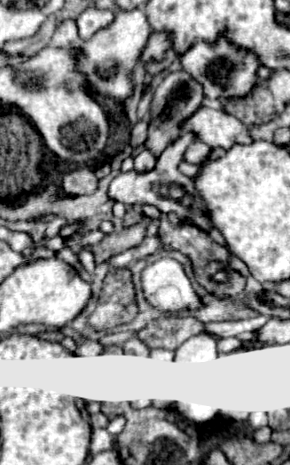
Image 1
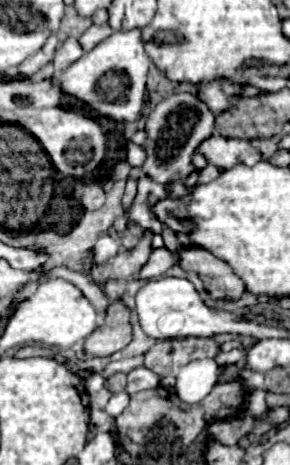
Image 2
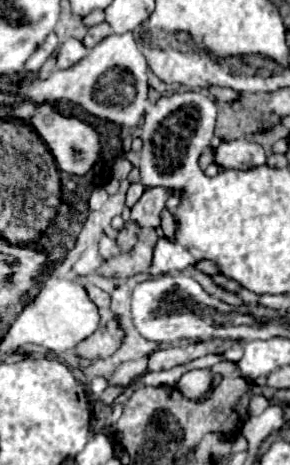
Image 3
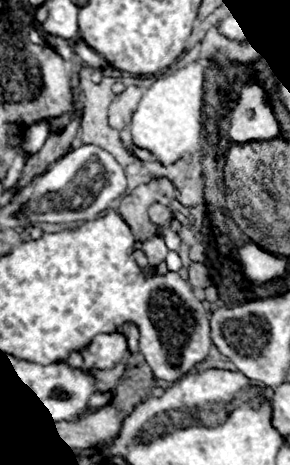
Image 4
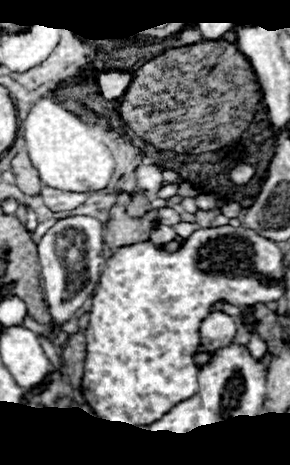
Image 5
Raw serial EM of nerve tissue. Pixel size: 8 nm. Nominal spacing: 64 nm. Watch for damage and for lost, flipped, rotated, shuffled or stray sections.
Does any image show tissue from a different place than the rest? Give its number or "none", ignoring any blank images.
none

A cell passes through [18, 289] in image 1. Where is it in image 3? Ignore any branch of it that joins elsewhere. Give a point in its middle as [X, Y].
[63, 315]

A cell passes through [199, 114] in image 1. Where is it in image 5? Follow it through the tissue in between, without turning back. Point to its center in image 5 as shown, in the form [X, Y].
[217, 329]

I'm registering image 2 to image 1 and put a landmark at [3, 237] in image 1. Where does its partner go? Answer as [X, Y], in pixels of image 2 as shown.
[4, 253]

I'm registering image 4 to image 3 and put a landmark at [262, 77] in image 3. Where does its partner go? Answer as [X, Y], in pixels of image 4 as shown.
[135, 427]

